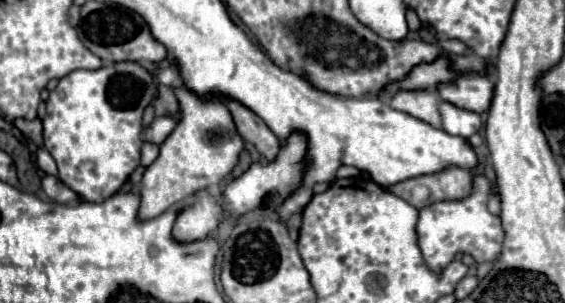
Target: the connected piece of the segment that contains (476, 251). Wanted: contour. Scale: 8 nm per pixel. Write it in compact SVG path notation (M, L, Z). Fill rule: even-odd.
M475 175L471 193L465 199L435 201L419 211L421 221L417 221L417 241L429 269L443 269L447 263L453 261L453 255L457 253L471 255L477 265L493 261L501 255L505 231L501 227L501 219L487 209L487 197L489 179L485 175Z

